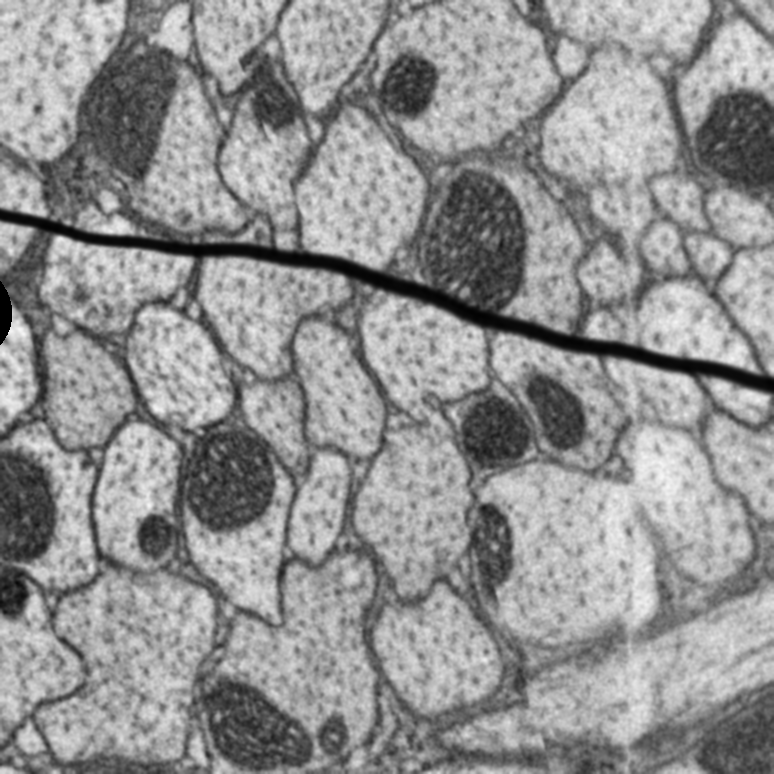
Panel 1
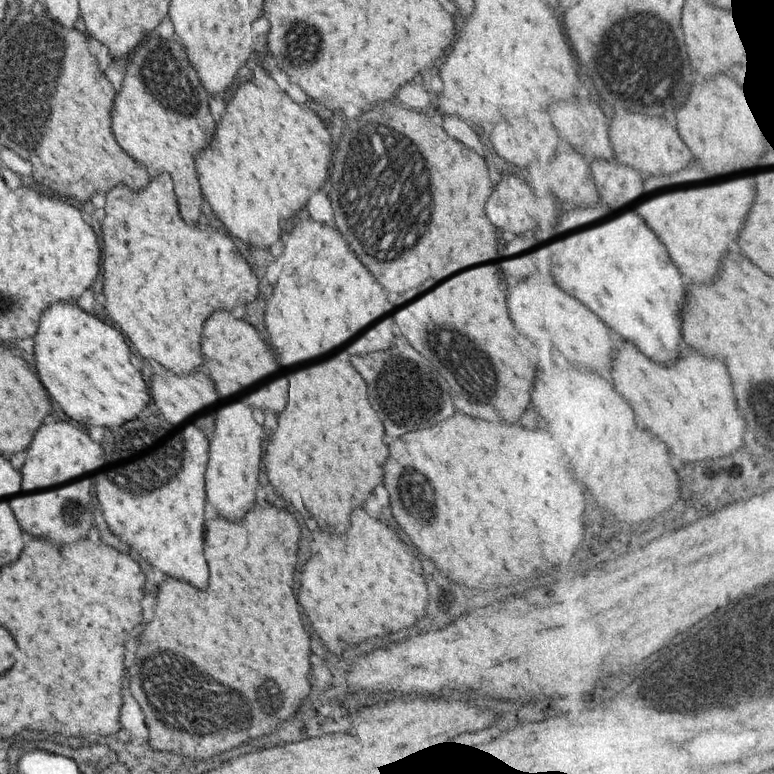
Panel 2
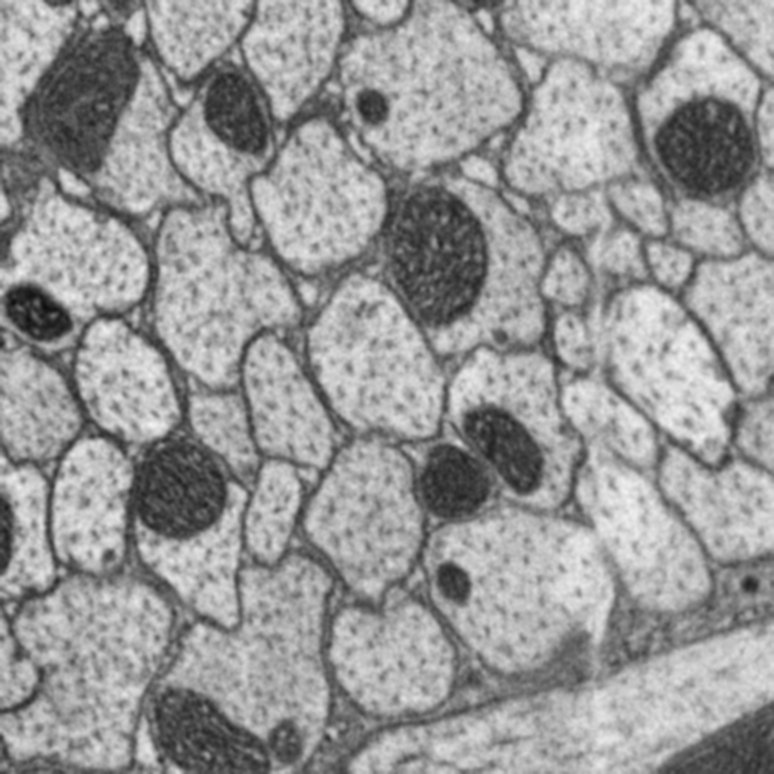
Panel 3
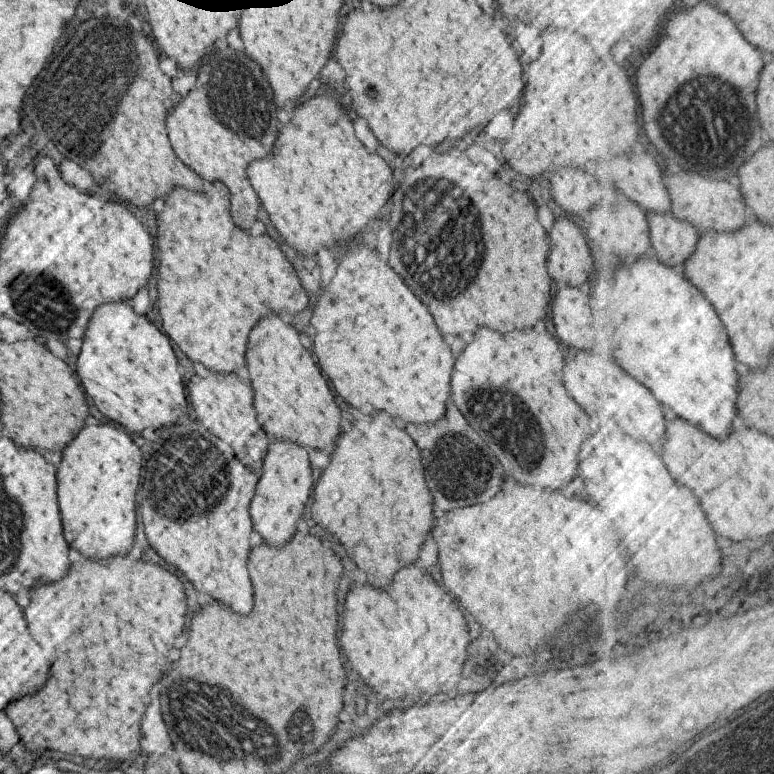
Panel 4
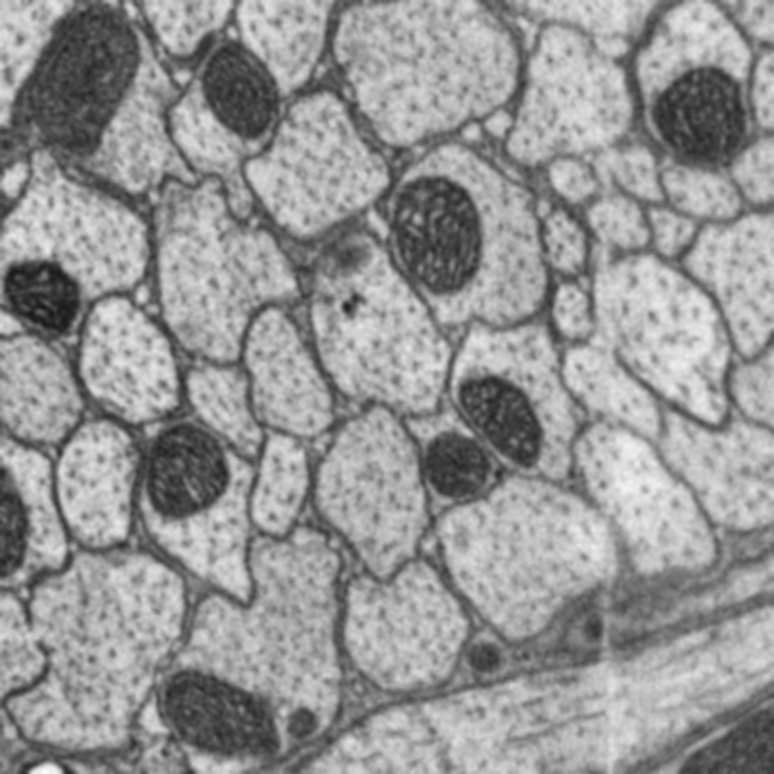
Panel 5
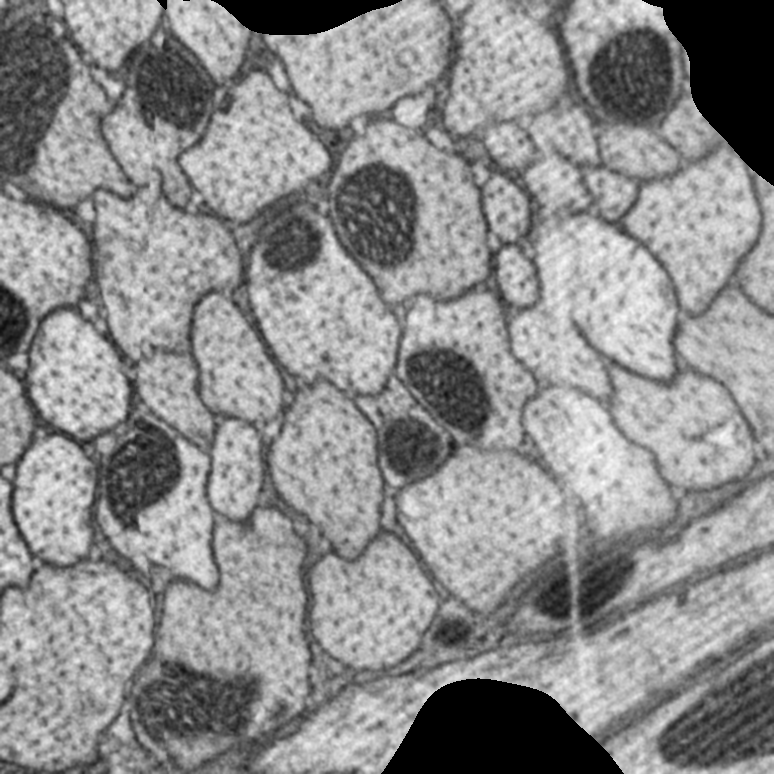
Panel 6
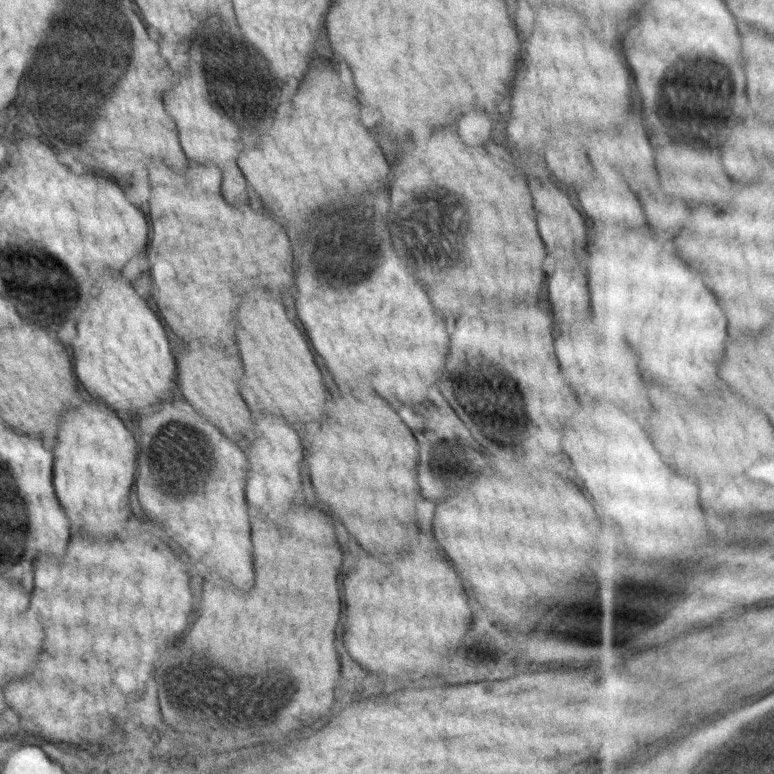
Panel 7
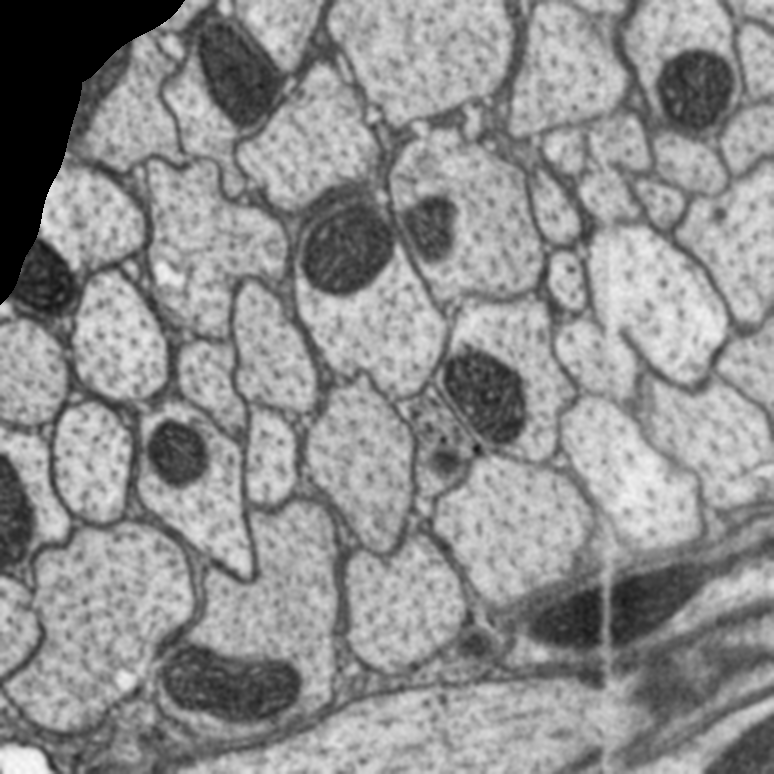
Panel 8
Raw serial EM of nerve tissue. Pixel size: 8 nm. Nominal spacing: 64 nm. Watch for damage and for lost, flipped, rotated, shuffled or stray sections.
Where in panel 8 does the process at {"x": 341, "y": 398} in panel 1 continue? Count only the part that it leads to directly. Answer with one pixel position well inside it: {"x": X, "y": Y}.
{"x": 274, "y": 366}

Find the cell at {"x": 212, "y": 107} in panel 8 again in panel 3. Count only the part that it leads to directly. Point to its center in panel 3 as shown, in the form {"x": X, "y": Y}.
{"x": 216, "y": 146}

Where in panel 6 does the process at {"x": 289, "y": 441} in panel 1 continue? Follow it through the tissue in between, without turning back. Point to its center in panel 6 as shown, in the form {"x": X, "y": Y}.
{"x": 166, "y": 384}

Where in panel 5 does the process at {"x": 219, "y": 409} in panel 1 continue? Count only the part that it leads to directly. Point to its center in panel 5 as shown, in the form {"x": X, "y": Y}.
{"x": 125, "y": 360}

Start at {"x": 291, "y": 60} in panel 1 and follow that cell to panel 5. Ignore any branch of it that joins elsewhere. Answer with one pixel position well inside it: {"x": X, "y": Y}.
{"x": 283, "y": 15}

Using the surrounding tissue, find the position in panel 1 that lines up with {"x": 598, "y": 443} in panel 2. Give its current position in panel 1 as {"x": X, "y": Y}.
{"x": 677, "y": 489}

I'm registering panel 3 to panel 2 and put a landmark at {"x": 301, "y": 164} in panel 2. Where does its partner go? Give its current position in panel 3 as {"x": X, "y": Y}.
{"x": 362, "y": 227}

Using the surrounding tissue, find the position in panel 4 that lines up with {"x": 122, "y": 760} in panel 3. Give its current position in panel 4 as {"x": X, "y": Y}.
{"x": 137, "y": 753}

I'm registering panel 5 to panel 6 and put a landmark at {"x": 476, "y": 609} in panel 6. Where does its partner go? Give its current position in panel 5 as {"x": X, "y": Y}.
{"x": 508, "y": 631}

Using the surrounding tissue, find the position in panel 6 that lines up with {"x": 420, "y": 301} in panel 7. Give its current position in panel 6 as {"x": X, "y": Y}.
{"x": 367, "y": 285}

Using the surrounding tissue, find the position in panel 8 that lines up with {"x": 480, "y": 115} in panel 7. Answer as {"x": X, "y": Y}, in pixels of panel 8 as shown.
{"x": 480, "y": 115}

